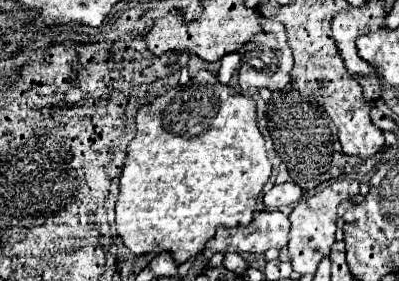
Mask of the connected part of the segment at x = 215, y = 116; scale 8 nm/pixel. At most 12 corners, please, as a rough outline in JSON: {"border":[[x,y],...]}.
{"border":[[209,71],[139,107],[117,231],[199,255],[271,177],[255,101]]}

